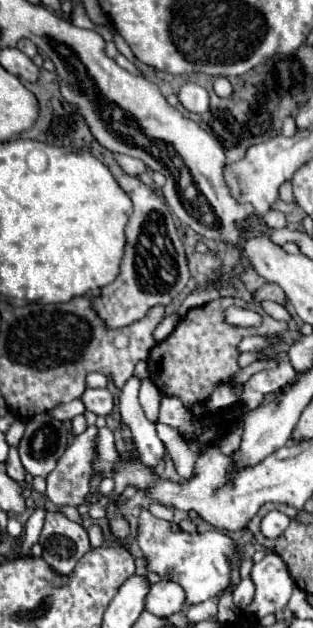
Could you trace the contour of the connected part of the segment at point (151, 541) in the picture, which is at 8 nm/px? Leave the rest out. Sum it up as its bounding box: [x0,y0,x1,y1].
[137,509,241,605]

